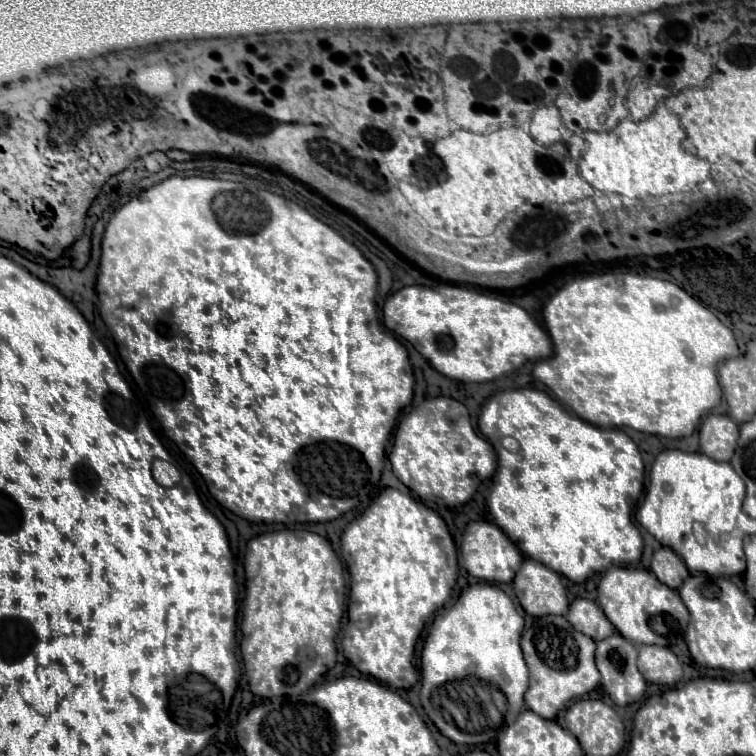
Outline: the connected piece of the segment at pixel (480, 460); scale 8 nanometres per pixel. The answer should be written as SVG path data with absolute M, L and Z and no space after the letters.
M429 397L421 405L417 405L411 413L407 413L399 421L399 427L395 431L389 461L393 467L393 475L411 489L414 497L423 501L435 501L445 507L467 503L475 489L479 487L479 483L491 477L497 467L491 443L475 433L475 429L471 427L467 407L455 401L453 397Z

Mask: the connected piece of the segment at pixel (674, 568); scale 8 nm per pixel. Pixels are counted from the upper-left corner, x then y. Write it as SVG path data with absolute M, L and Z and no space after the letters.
M661 547L651 557L651 571L657 575L661 583L667 583L671 589L679 589L683 579L687 579L689 571L683 559L669 547Z

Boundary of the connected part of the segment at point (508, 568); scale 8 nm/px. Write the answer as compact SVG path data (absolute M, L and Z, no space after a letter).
M471 521L467 525L461 543L461 557L469 575L491 583L509 583L523 561L523 553L515 547L515 543L511 543L511 539L495 523L489 521Z

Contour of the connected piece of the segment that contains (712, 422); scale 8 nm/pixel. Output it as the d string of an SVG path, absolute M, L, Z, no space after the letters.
M707 415L699 427L701 451L715 461L729 461L739 437L739 427L727 415Z

